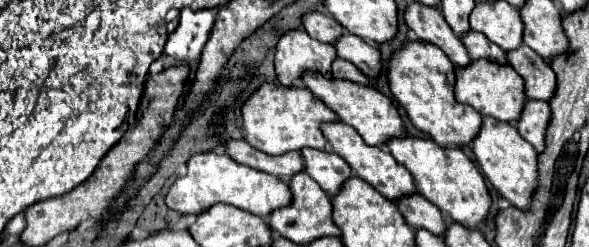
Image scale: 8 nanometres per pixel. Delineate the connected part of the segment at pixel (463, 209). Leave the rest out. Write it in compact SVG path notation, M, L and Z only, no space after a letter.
M413 136L387 140L385 148L393 154L393 158L399 164L403 164L411 172L417 192L425 196L429 202L433 202L443 214L449 214L453 222L459 222L467 228L475 228L479 222L485 220L491 206L489 190L485 186L481 172L475 168L473 160L465 156L463 150L443 148L431 138Z

